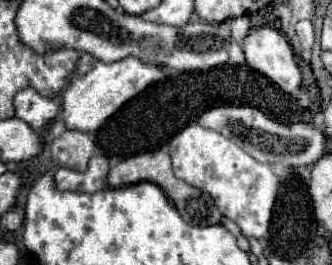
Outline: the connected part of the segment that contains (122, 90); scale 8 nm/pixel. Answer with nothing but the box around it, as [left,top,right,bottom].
[61,54,163,132]

